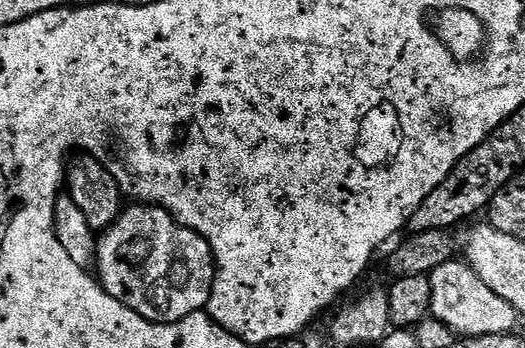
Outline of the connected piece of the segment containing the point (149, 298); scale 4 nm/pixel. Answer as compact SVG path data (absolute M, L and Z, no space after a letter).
M142 202L130 206L120 211L119 217L97 240L94 267L99 268L98 283L103 291L117 298L117 302L129 306L135 315L152 320L155 324L172 324L189 318L195 312L203 312L215 281L215 254L209 242L205 242L201 234L178 224L164 208Z

